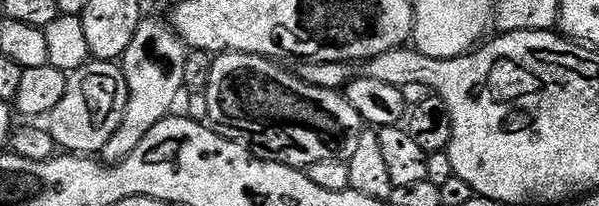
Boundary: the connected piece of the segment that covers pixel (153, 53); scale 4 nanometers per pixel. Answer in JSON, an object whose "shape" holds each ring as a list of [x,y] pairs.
{"shape":[[[149,17],[142,18],[130,45],[122,55],[121,77],[126,81],[127,108],[117,133],[113,133],[113,137],[109,137],[103,146],[101,159],[104,164],[124,163],[133,149],[145,141],[149,129],[172,114],[171,106],[185,83],[186,46],[174,30],[166,22],[163,23]]]}

